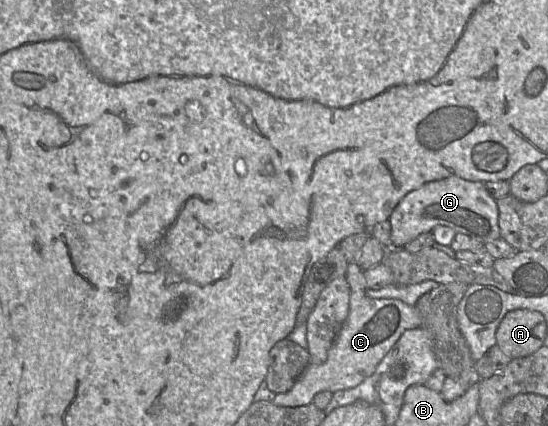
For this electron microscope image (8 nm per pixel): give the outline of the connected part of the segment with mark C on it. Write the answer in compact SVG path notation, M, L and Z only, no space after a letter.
M350 262L345 277L350 286L349 314L343 323L338 336L328 351L326 361L321 365L309 364L293 387L285 392L276 394L273 404L283 407L297 407L313 403L314 396L321 391L332 393L349 389L360 384L364 379L374 373L377 365L397 342L405 330L423 326L422 317L416 306L411 306L398 299L371 298L366 295L366 282L364 270L356 262Z

